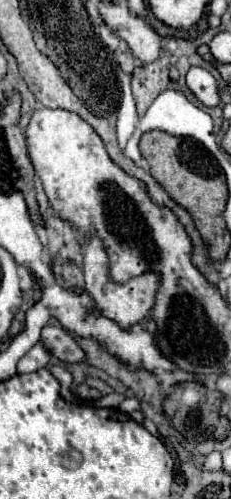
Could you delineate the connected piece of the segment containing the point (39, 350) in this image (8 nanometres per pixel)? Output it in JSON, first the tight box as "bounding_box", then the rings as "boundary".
{"bounding_box":[17,341,51,373],"boundary":[[[39,341],[19,359],[17,373],[31,373],[31,371],[43,369],[43,367],[47,367],[49,359],[51,359],[51,353],[45,349],[43,341]]]}

